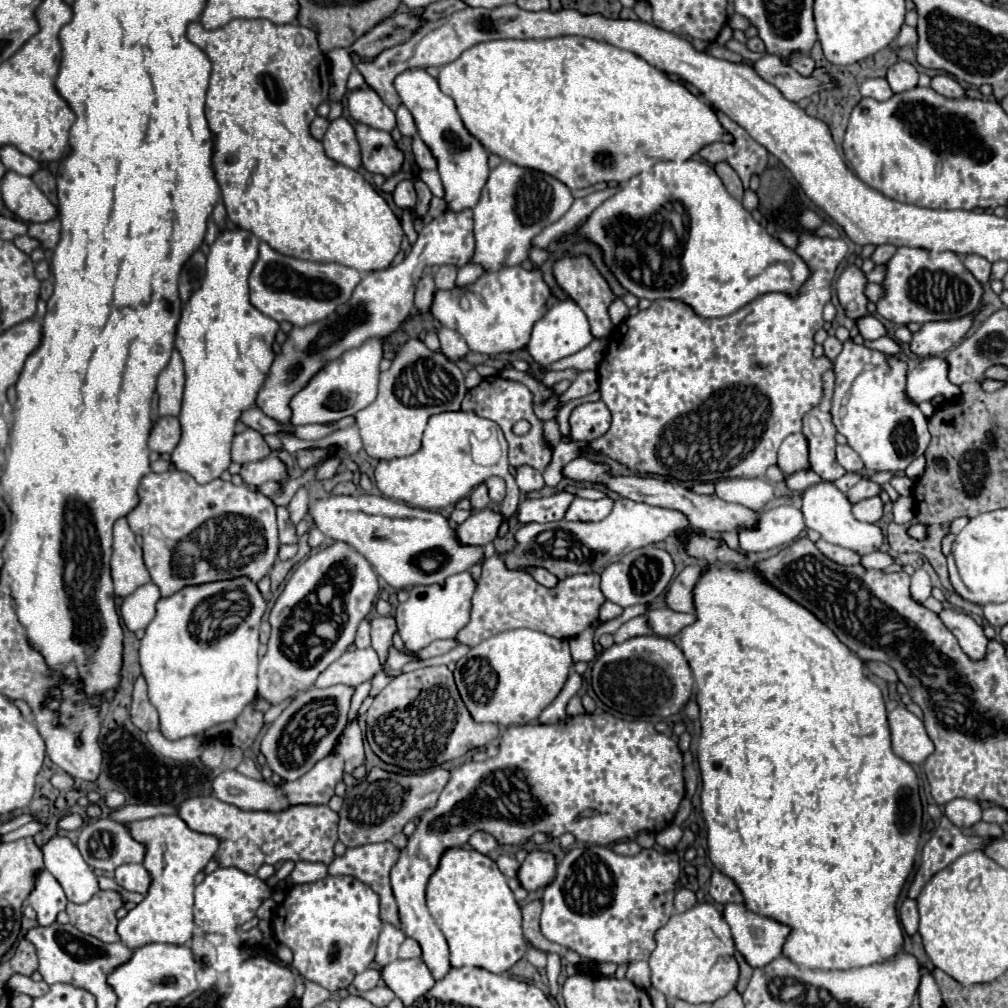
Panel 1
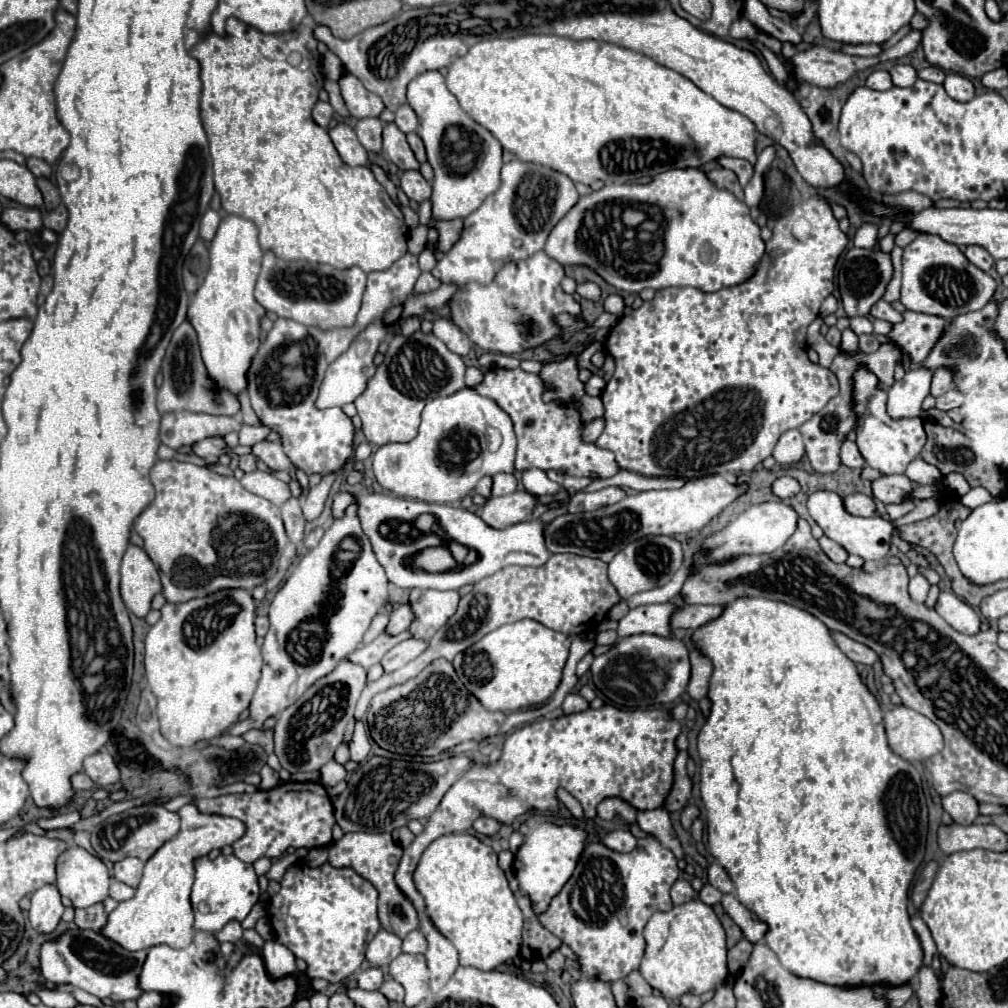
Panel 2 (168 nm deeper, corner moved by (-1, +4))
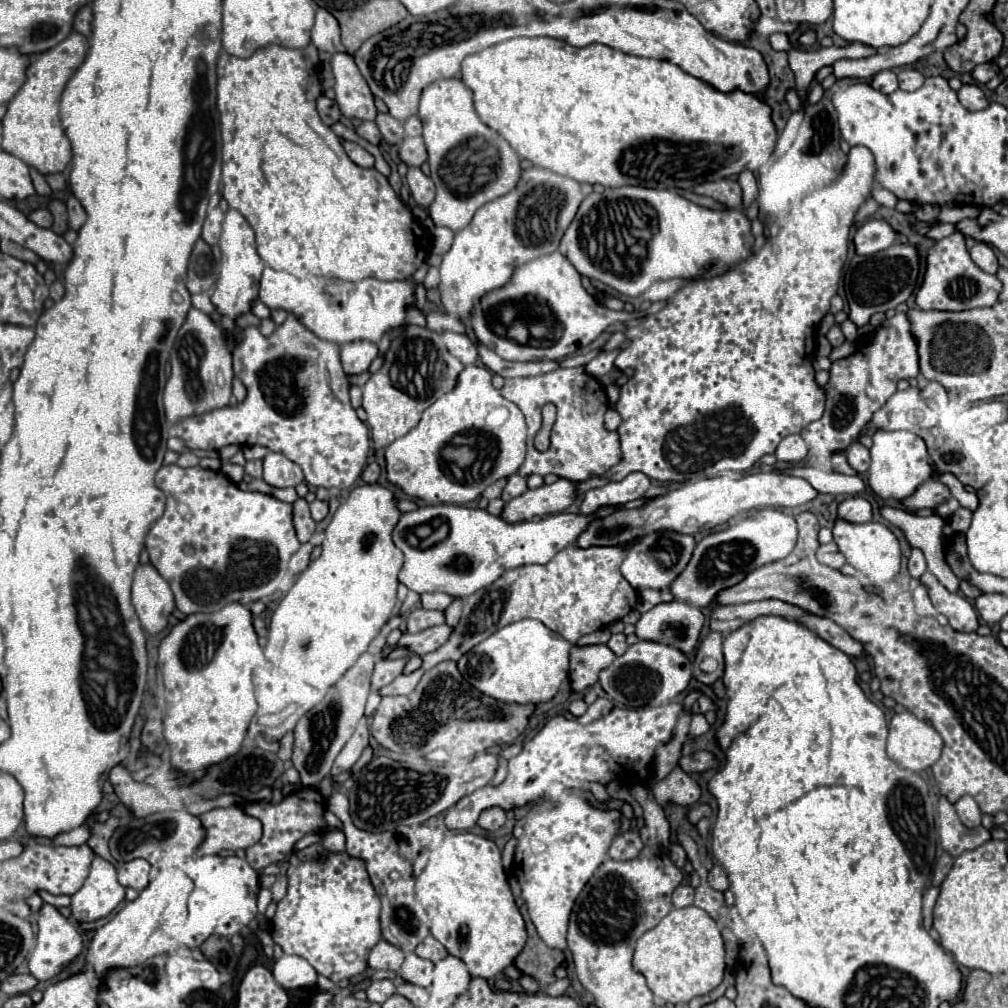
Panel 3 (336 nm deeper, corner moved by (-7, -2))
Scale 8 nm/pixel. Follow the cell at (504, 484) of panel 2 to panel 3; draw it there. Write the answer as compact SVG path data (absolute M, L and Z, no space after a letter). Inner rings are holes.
M513 474L513 476L507 478L507 486L505 486L501 498L503 498L505 502L509 502L509 500L521 496L525 490L527 490L527 482L525 482L525 478L519 476L519 474Z

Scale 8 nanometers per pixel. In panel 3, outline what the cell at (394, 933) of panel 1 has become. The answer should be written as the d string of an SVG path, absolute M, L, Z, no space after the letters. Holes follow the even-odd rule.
M379 940L369 952L369 966L373 970L399 970L405 960L405 952L387 940Z

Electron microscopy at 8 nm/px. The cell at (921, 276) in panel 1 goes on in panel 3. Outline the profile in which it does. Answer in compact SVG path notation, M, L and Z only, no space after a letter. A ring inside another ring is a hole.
M955 232L931 246L927 252L927 268L923 276L923 284L915 296L915 304L921 310L947 310L947 312L963 312L973 308L993 306L999 298L1003 284L997 276L979 270L979 266L971 260L963 234Z

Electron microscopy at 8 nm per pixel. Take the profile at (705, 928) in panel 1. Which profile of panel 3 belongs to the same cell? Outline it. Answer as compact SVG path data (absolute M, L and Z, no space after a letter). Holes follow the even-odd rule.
M687 906L687 908L679 908L679 910L673 908L655 928L645 932L637 940L633 968L647 978L647 986L655 996L663 998L669 1004L687 1004L691 998L709 994L723 980L725 948L723 948L721 932L719 932L715 920L705 910L701 910L697 906Z

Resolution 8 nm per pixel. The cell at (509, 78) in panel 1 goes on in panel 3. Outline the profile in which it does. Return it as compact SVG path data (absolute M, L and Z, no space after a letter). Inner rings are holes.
M513 38L513 40L495 44L491 48L485 48L477 54L467 56L461 64L461 80L473 94L473 106L475 106L475 112L479 114L479 118L489 128L493 128L499 136L503 136L521 158L527 158L529 162L533 162L539 168L545 168L555 174L573 178L577 182L587 182L587 184L601 184L601 186L609 186L609 188L645 186L645 188L689 190L689 188L699 186L701 182L737 176L743 170L757 172L771 158L775 142L777 142L777 132L771 122L771 108L765 102L761 102L757 96L743 94L743 92L731 92L731 94L717 92L715 88L707 86L705 82L685 74L679 66L675 66L671 62L659 62L653 58L623 54L623 52L603 46L603 44L589 44L585 48L575 48L575 46L571 46L563 40L557 40L557 38Z

